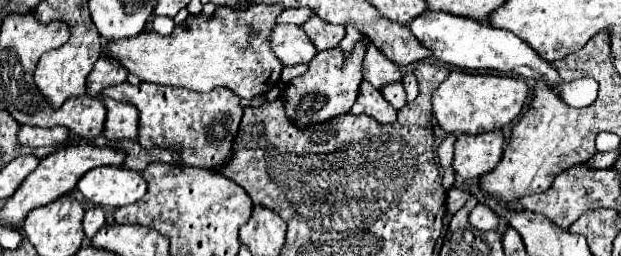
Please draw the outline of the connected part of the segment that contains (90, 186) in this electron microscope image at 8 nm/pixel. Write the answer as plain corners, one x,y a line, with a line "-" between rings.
100,166
86,172
76,188
82,196
98,206
128,206
138,202
146,192
146,180
140,172
122,166

